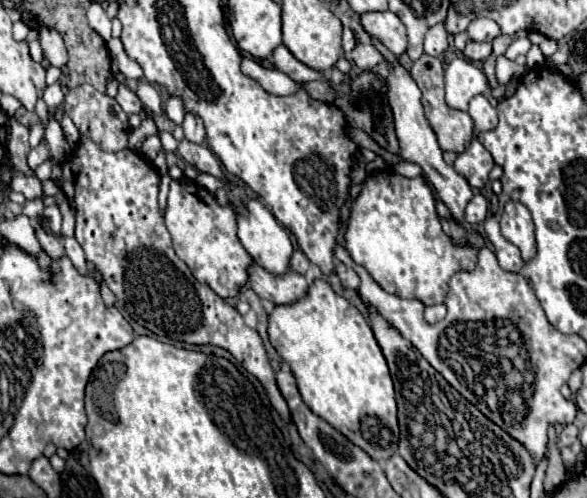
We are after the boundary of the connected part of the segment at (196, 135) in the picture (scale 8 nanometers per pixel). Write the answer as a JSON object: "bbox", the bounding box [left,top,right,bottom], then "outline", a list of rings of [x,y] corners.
{"bbox":[183,113,205,145],"outline":[[[191,113],[185,115],[185,121],[183,121],[183,129],[185,129],[185,139],[191,141],[191,143],[197,143],[201,145],[205,141],[205,129],[203,129],[203,121]]]}

